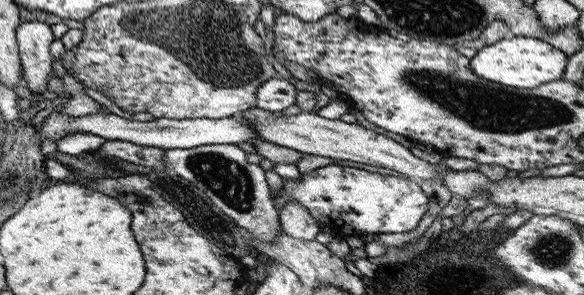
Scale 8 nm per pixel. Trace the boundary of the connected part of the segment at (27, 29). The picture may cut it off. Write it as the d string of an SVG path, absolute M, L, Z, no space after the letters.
M26 20L16 28L16 43L24 80L31 92L43 94L52 73L48 46L53 41L50 28L38 20Z

